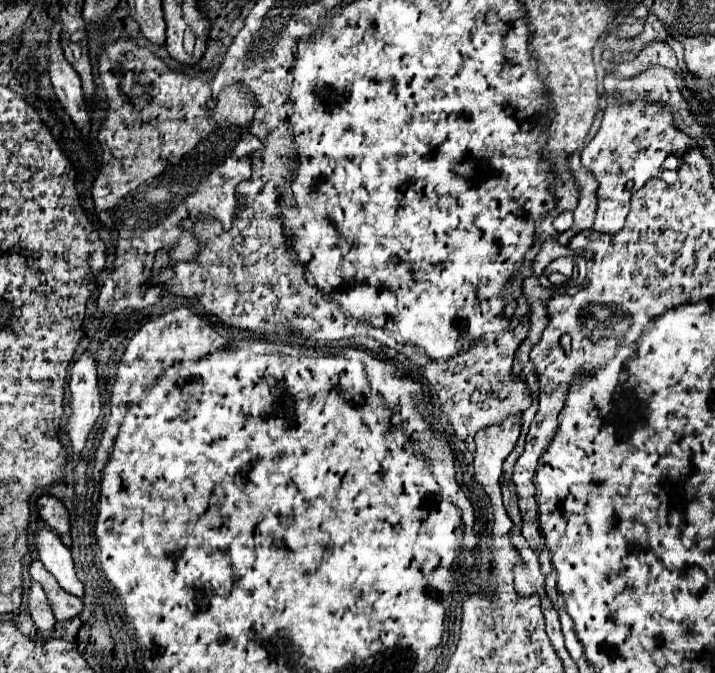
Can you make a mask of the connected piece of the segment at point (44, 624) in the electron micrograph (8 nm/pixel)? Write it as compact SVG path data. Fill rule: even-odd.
M33 584L29 590L29 612L39 630L51 630L57 622L51 606L47 602L47 596L39 584Z

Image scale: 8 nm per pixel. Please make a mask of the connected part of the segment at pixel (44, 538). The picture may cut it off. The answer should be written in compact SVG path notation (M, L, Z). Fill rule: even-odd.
M47 528L37 532L35 542L37 542L39 560L57 578L59 586L81 598L85 590L83 590L81 580L75 574L75 564L73 564L69 548L63 546L59 536L53 530L47 530Z

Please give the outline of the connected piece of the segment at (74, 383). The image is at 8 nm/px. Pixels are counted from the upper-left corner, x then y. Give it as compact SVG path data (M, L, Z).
M83 352L79 360L71 368L71 418L67 422L67 436L73 444L73 452L79 454L85 446L85 440L89 436L89 430L93 428L97 416L99 416L99 376L97 376L97 364L95 356L91 352Z

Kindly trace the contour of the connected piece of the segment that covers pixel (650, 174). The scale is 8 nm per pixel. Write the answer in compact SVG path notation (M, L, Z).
M607 96L607 110L601 128L581 152L581 164L589 172L593 172L599 182L599 190L597 190L599 210L593 226L595 230L609 234L619 232L629 214L631 194L639 190L649 178L661 178L667 184L674 182L673 176L668 177L661 170L663 160L669 154L681 156L689 148L696 147L697 142L693 142L687 134L679 132L671 122L673 116L667 106L647 104L645 100L637 100L637 102L625 100L621 106L617 106L615 100Z

